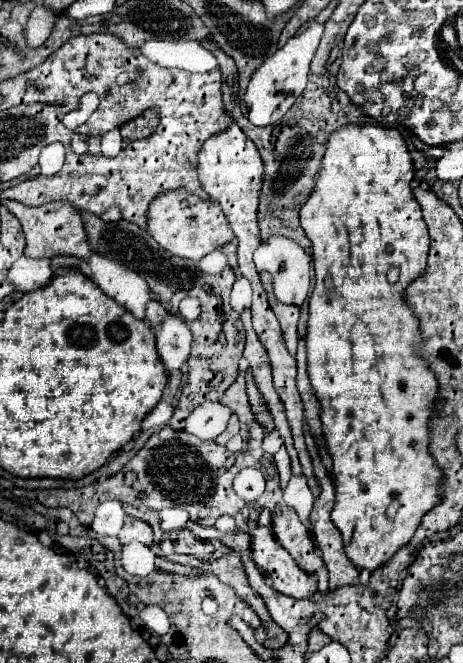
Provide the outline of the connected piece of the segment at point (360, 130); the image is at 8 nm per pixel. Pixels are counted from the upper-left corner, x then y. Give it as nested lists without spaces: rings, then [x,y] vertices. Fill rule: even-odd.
[[[346,124],[340,130],[332,132],[326,142],[326,152],[322,158],[322,168],[318,172],[314,190],[306,204],[300,210],[300,224],[306,232],[306,236],[312,242],[312,258],[314,258],[314,270],[316,270],[316,286],[310,296],[310,320],[308,320],[308,336],[306,336],[306,348],[308,348],[308,374],[312,388],[320,400],[322,406],[322,426],[324,426],[324,436],[326,436],[326,446],[334,462],[334,486],[336,486],[336,504],[332,510],[332,522],[336,522],[338,530],[342,532],[344,538],[344,550],[346,556],[352,560],[352,564],[358,570],[368,570],[374,572],[380,568],[384,562],[388,562],[404,544],[410,542],[414,536],[422,516],[432,510],[438,504],[438,480],[440,480],[440,470],[436,468],[434,460],[428,454],[428,416],[432,414],[432,396],[436,396],[436,380],[432,372],[428,372],[426,364],[416,356],[414,346],[420,344],[420,334],[418,334],[418,320],[412,316],[408,306],[402,302],[404,288],[424,272],[426,268],[426,256],[428,256],[428,230],[426,222],[422,218],[422,208],[416,202],[410,180],[414,178],[414,164],[412,156],[408,152],[408,146],[402,138],[402,134],[396,128],[386,128],[386,126],[356,126],[356,124]],[[388,266],[398,266],[402,272],[402,278],[396,284],[390,284],[386,280],[386,270]],[[396,502],[398,512],[394,520],[386,518],[386,508]]]

